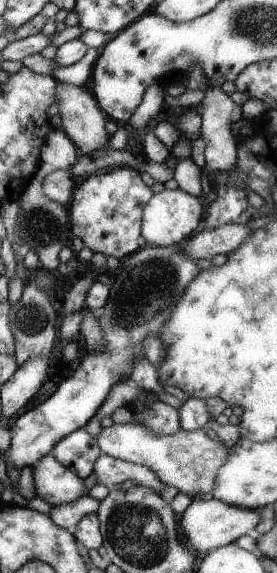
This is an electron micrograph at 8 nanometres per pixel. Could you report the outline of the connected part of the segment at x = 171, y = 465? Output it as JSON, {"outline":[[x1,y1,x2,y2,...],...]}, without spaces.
{"outline":[[136,422,113,423,109,427,103,427,96,439,102,454,147,466,166,485,174,487,178,492,184,492,192,499,197,494,209,496,214,487,215,477,219,474,219,467,227,462,229,454,229,448,219,437,206,429,191,432,181,429,172,435,161,436]]}

